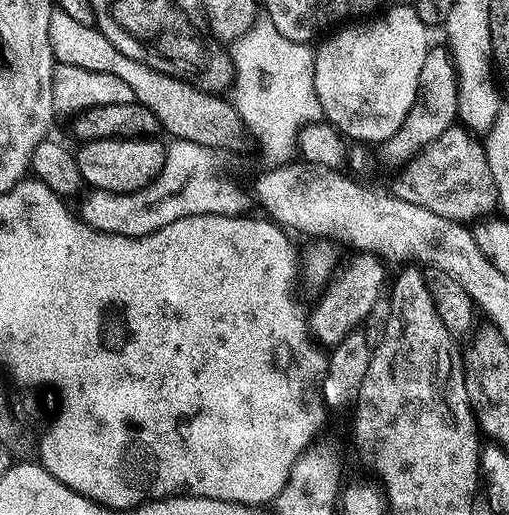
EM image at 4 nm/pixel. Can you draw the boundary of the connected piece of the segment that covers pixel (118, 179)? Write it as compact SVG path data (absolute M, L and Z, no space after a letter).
M154 137L106 138L82 143L74 151L79 177L88 182L91 190L108 190L114 194L128 194L144 190L161 172L165 164L165 146Z

